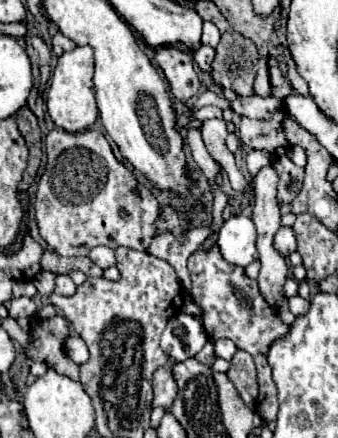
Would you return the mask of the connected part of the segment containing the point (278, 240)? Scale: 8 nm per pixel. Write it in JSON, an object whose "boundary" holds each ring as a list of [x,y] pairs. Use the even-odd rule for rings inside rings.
{"boundary":[[[282,226],[276,236],[274,236],[274,248],[282,254],[282,256],[288,256],[290,252],[294,252],[298,246],[298,240],[296,240],[296,234],[292,228],[286,228]]]}

